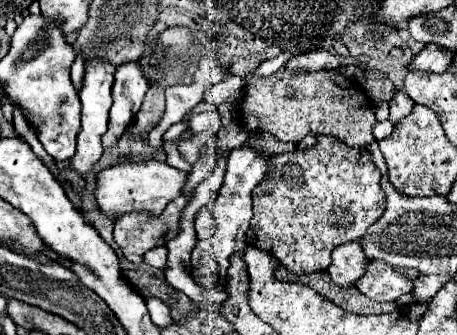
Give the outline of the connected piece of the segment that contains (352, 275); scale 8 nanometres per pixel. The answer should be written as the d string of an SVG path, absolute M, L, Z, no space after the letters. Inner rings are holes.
M345 242L333 252L333 262L329 266L329 274L339 286L355 284L359 276L365 272L365 264L369 260L365 258L363 248L359 248L359 242Z

